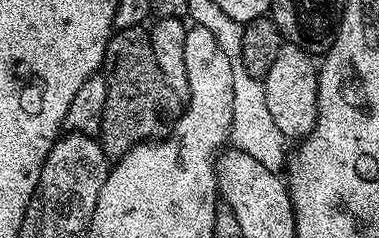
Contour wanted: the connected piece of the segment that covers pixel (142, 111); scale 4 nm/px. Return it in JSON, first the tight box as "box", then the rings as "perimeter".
{"box":[98,26,182,161],"perimeter":[[[143,26],[122,27],[113,34],[106,45],[102,74],[106,81],[106,109],[102,109],[98,142],[109,160],[115,161],[139,143],[159,140],[173,122],[172,107],[179,108],[182,99],[162,78],[162,69],[154,61],[152,36]]]}

